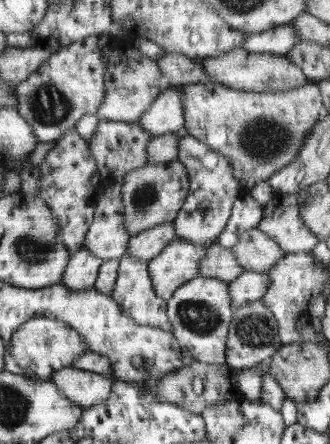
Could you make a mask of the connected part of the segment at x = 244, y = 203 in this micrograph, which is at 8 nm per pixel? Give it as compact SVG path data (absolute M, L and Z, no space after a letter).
M243 194L231 211L230 219L220 233L217 242L224 248L232 249L242 233L258 228L263 220L264 208L249 194Z

